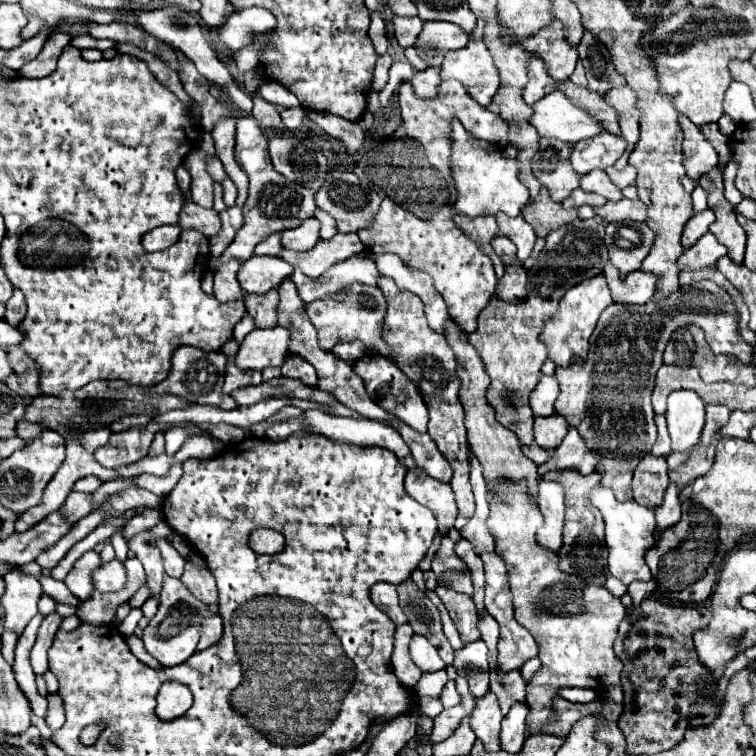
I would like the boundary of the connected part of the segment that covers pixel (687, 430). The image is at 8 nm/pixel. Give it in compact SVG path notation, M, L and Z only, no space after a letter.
M674 390L668 396L668 432L674 452L688 452L704 428L704 402L692 390Z

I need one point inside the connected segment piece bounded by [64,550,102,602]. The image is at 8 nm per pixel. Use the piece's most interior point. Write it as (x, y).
(79, 580)

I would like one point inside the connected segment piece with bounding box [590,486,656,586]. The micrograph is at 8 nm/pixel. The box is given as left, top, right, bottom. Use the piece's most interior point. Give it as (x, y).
(630, 527)

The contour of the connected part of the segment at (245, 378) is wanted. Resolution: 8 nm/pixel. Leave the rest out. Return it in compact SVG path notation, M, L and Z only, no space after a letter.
M228 362L226 366L226 382L224 382L224 392L230 394L236 388L244 388L244 386L252 386L252 384L260 384L262 382L262 374L258 370L242 370L238 366L232 366L232 362Z

